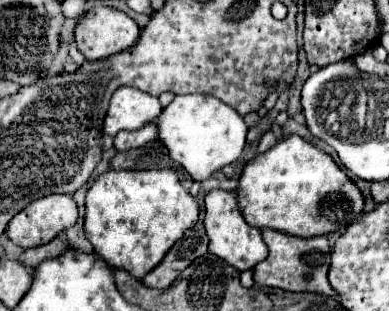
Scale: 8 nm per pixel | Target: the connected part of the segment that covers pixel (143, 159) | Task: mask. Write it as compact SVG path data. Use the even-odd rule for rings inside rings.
M153 140L141 148L133 148L127 152L117 152L109 164L111 170L151 170L151 168L171 168L177 172L179 182L183 184L185 190L191 188L193 180L191 176L169 158L167 148L159 142Z

